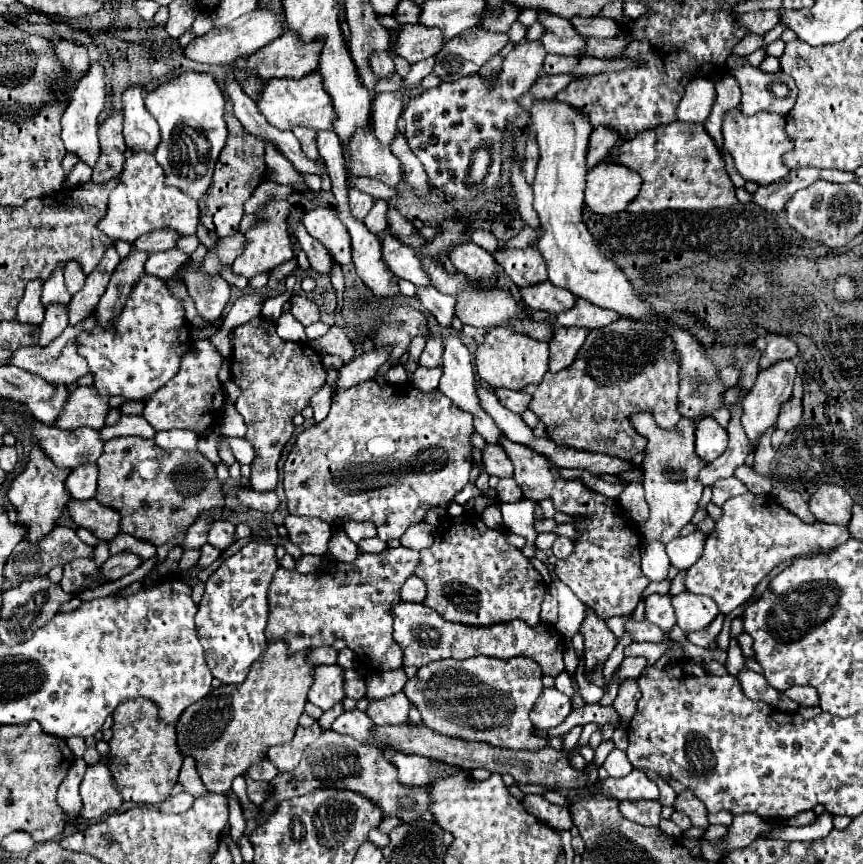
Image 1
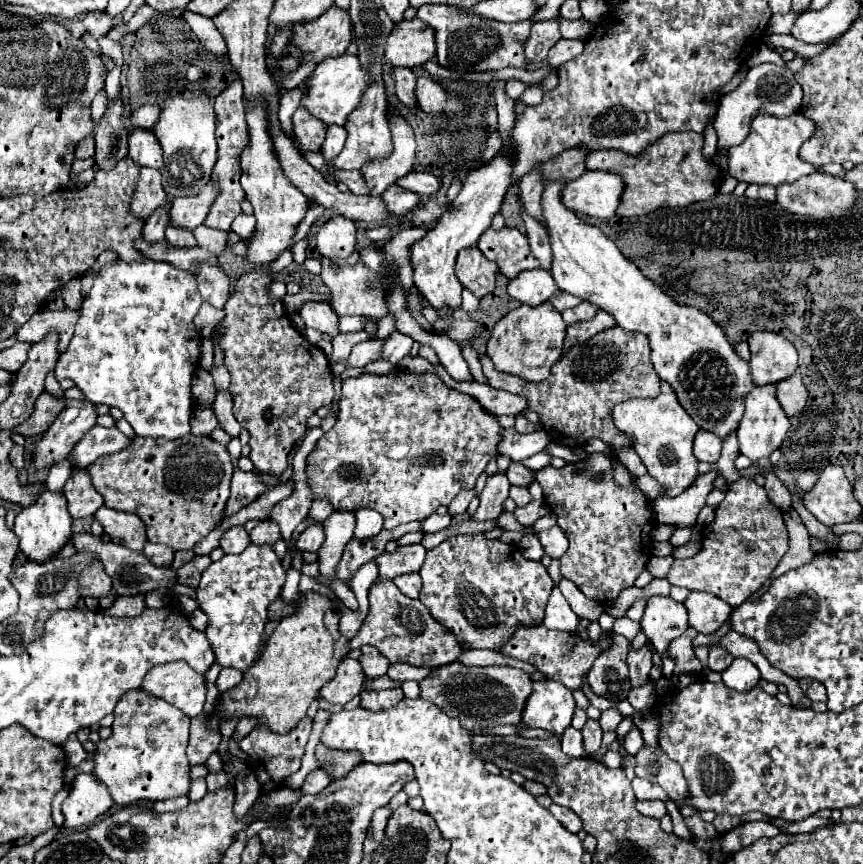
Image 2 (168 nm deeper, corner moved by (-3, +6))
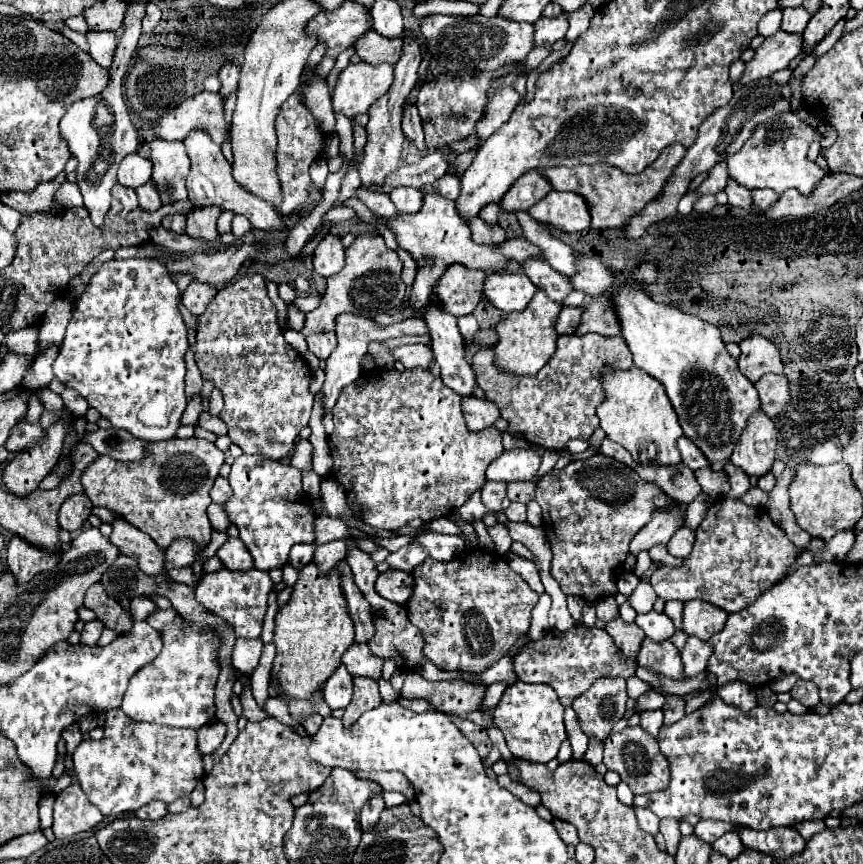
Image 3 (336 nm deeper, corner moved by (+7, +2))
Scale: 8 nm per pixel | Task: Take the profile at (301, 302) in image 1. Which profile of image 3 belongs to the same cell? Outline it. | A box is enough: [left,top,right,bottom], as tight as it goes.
[306,332,336,358]

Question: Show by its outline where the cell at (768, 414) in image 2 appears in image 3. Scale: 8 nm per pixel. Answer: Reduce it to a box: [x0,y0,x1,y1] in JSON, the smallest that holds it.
[730,410,776,476]

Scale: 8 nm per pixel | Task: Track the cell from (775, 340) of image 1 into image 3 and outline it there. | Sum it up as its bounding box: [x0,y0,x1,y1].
[738,336,784,382]

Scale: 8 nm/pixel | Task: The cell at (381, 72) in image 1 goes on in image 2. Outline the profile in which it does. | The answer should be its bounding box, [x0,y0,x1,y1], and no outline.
[394,68,418,108]

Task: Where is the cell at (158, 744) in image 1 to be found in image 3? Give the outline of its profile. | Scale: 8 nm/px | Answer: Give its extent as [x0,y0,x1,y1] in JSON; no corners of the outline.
[72,708,204,818]

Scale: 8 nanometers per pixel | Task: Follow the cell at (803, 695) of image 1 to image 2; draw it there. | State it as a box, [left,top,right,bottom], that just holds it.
[798,678,826,702]

